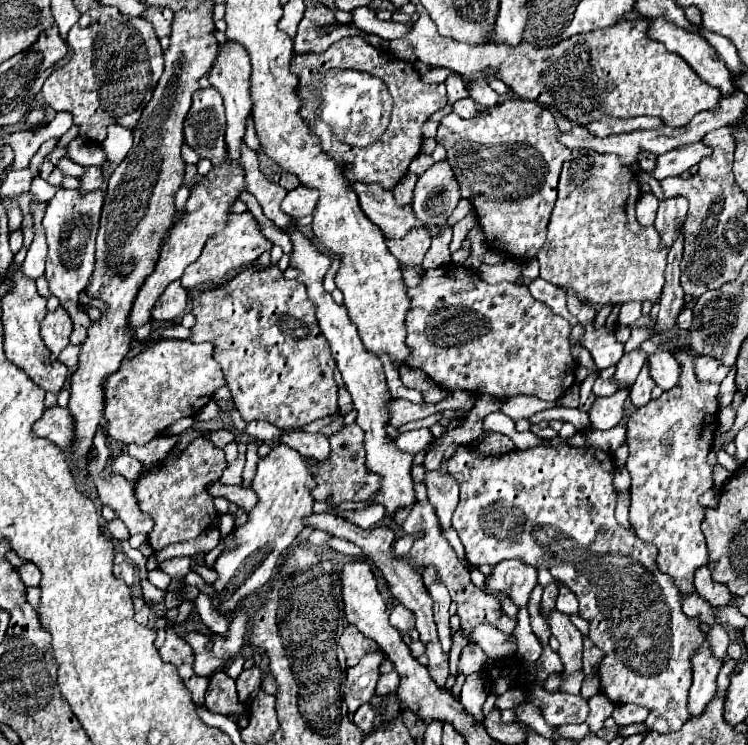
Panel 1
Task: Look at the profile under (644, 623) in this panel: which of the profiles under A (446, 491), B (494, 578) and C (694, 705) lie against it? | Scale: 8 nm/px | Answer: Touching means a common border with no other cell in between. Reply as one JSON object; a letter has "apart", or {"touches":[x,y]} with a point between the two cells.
{"A":{"touches":[458,496]},"B":{"touches":[518,561]},"C":{"touches":[692,678]}}

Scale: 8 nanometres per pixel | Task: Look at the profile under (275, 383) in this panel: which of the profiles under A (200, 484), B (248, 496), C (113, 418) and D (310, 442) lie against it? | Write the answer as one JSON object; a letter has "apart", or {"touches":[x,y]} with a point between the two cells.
{"A":"apart","B":"apart","C":{"touches":[213,356]},"D":{"touches":[292,428]}}

